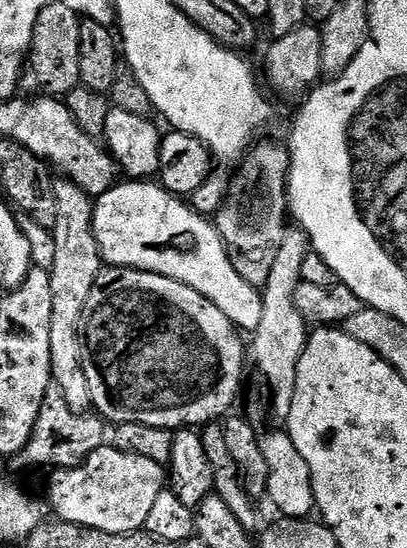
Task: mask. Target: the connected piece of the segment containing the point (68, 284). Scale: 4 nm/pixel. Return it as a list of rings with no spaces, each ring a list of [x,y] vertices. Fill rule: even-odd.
[[[59,178],[52,183],[54,219],[51,235],[55,240],[55,257],[47,271],[49,275],[49,295],[51,296],[51,364],[50,375],[54,385],[61,391],[65,406],[74,414],[86,413],[91,406],[86,382],[79,371],[79,360],[69,346],[76,343],[77,327],[83,304],[90,295],[91,288],[103,268],[101,251],[93,234],[92,218],[94,203],[69,179]]]

